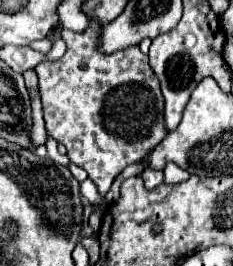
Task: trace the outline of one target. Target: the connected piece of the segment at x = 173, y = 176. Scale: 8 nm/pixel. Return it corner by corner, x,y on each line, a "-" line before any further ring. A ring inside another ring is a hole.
168,163
168,165
162,169
162,173
164,173
164,183
166,183
166,185
176,185
176,183
188,181
188,177
190,177
188,171
176,167
174,163

